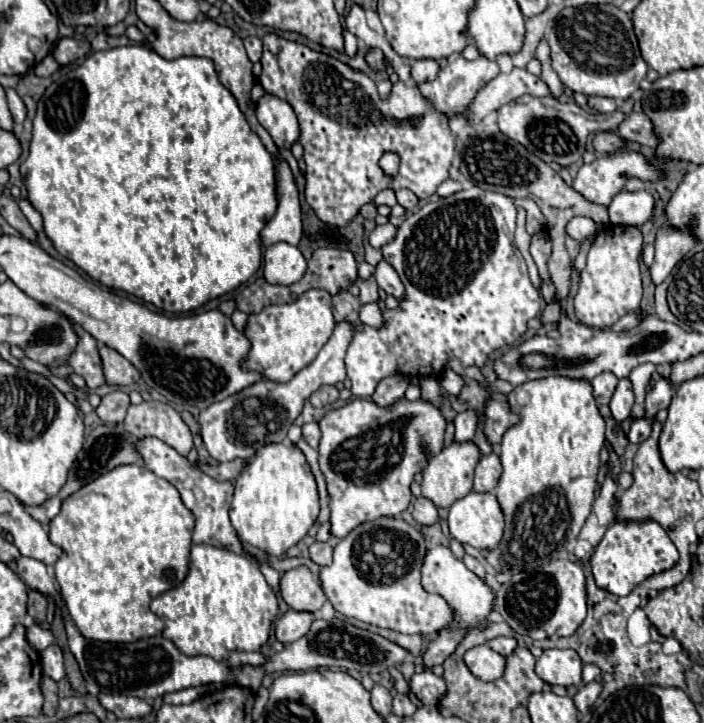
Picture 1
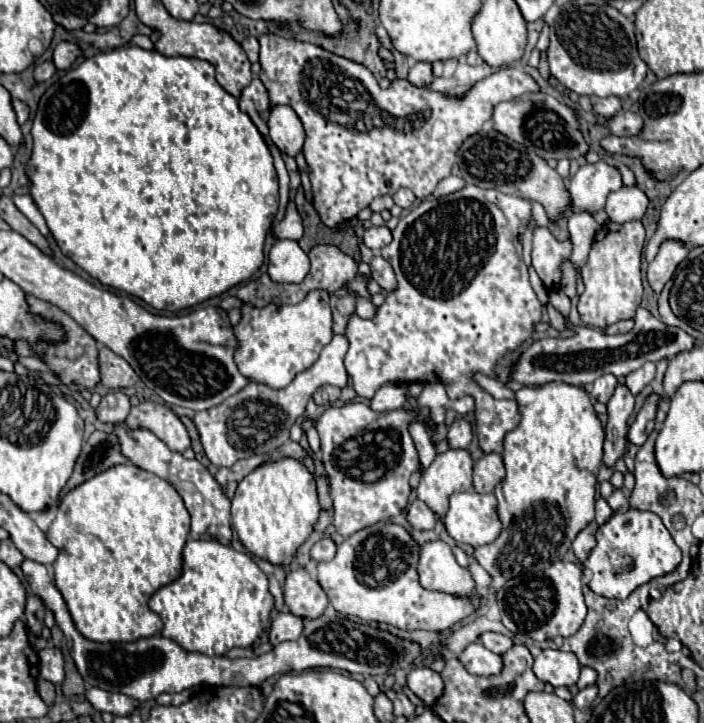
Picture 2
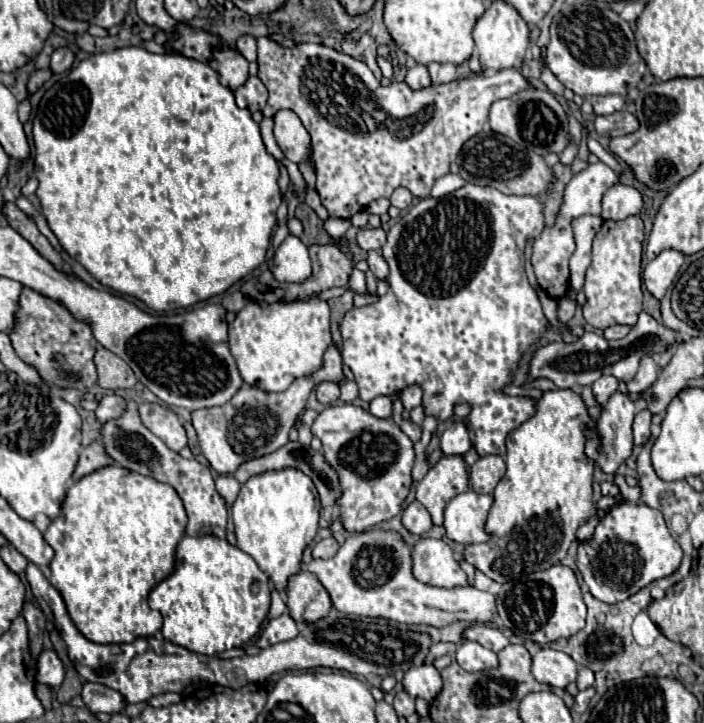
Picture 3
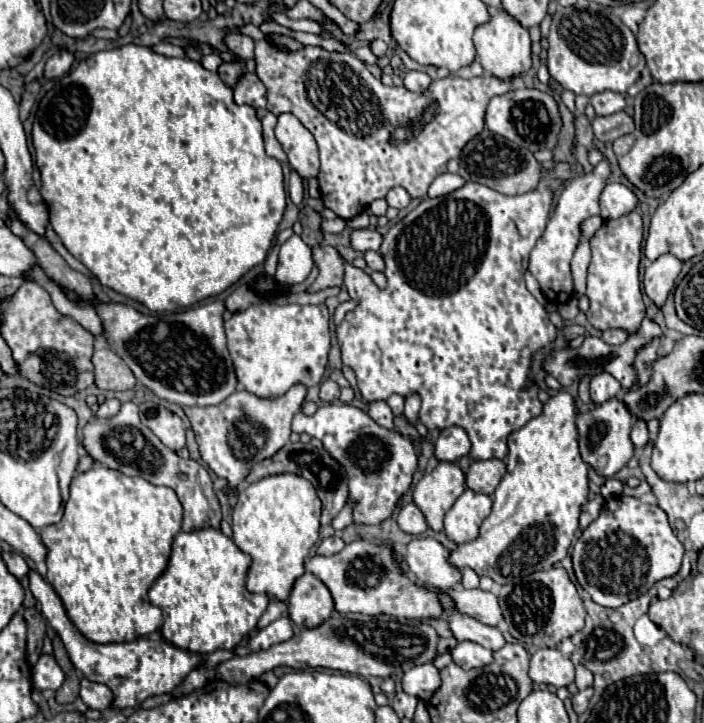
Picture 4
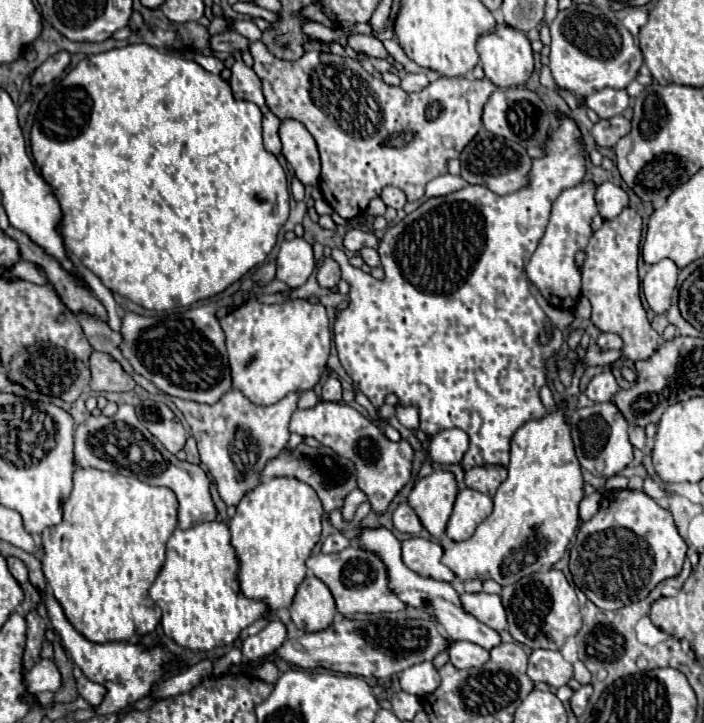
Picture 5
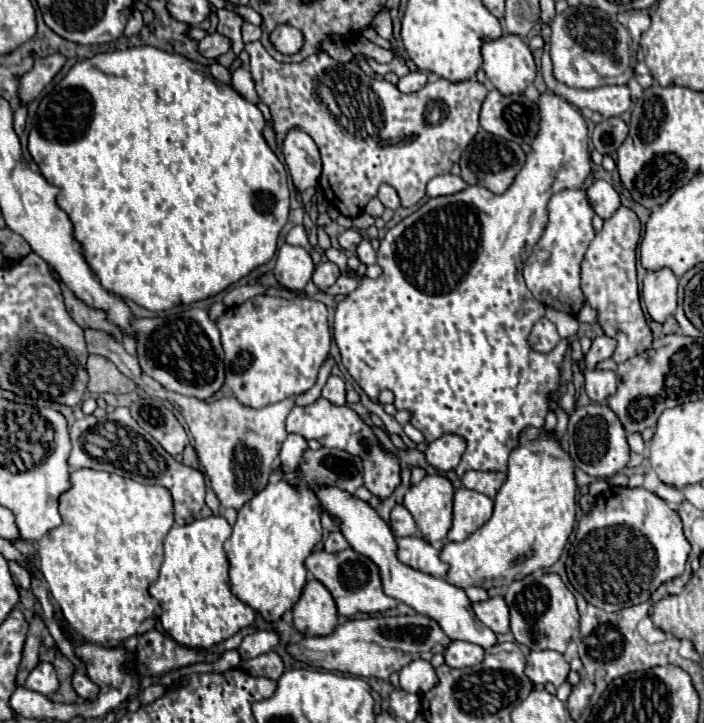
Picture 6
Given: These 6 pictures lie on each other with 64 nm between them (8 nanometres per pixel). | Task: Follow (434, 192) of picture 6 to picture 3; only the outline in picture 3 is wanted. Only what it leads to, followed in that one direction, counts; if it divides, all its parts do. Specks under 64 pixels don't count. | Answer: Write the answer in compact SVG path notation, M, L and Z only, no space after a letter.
M446 174L446 176L442 176L440 180L436 180L436 184L434 184L434 188L432 188L432 196L434 196L434 198L446 196L446 194L462 188L464 184L466 184L466 182L464 182L458 174Z

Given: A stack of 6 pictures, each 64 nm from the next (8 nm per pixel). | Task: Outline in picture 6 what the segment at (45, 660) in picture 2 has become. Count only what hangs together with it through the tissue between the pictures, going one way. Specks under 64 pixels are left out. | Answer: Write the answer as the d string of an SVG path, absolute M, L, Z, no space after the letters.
M40 662L32 672L30 676L26 678L24 682L24 688L32 690L32 692L38 692L38 694L52 694L58 690L58 678L56 678L56 670L52 664L48 662Z

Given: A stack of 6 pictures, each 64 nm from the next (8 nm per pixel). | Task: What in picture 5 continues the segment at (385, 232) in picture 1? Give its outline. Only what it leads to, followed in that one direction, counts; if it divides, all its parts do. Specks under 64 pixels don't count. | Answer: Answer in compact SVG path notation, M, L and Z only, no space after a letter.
M352 228L344 236L344 248L352 250L352 252L360 252L366 246L378 248L378 238L374 236L374 232L368 232L368 230L362 230L362 228Z

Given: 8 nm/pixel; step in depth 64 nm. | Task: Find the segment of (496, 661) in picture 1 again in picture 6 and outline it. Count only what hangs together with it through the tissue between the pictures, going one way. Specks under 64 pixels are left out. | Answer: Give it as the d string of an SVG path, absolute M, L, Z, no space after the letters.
M456 640L446 648L446 664L452 668L468 668L480 664L480 660L484 660L484 650L476 644Z

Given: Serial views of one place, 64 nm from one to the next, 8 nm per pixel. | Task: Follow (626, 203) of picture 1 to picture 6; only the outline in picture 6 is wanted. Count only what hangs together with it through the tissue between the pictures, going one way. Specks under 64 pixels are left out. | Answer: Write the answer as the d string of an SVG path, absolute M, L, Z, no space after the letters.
M606 180L594 182L588 190L588 200L600 218L610 218L620 208L620 194Z

